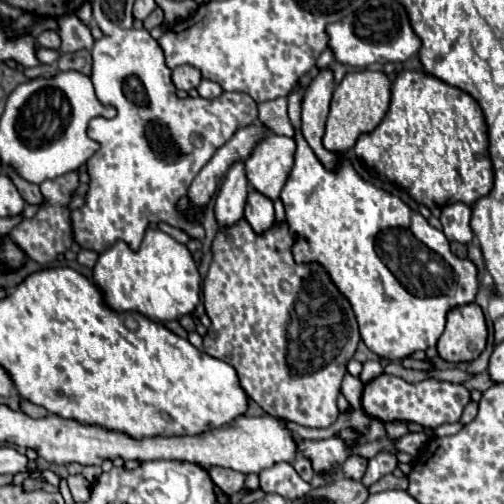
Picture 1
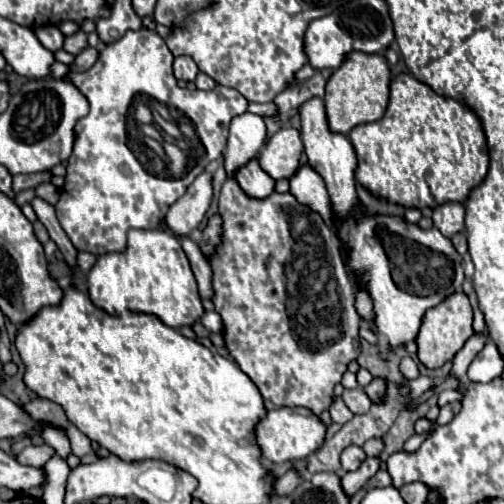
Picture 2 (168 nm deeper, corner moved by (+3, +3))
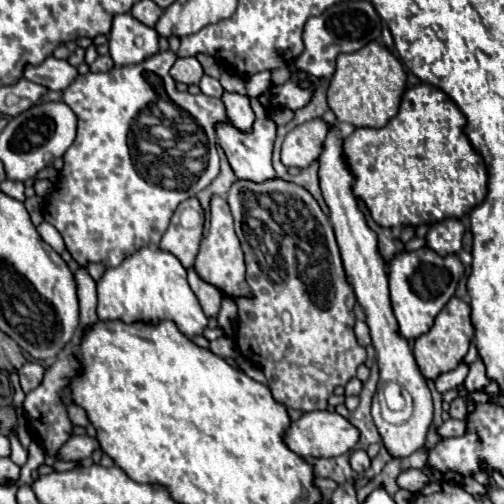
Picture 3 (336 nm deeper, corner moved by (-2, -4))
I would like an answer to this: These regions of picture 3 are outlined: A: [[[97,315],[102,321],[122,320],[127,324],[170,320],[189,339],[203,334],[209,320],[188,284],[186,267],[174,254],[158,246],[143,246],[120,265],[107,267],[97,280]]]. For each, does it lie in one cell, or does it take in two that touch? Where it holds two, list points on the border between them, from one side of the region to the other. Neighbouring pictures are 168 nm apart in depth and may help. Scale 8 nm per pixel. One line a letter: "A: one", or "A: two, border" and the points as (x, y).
A: one

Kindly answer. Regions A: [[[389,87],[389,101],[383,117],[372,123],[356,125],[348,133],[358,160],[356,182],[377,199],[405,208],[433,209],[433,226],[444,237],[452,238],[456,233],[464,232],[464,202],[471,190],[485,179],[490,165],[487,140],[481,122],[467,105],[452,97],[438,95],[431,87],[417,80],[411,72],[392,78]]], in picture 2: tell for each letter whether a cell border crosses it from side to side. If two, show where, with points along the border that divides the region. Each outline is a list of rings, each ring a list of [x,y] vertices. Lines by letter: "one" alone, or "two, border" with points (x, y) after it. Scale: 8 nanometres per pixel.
A: two, border (463, 204), (447, 201), (439, 204), (433, 210)

